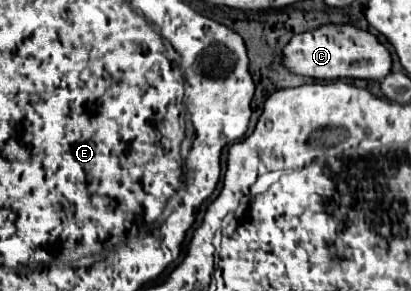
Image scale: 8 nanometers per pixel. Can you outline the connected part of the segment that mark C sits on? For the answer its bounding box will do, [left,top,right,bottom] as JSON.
[283,24,393,80]

